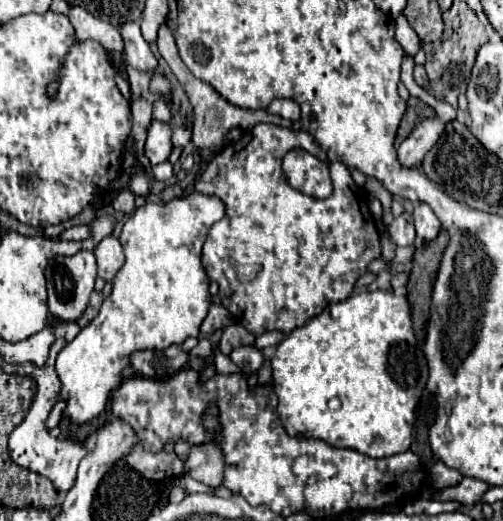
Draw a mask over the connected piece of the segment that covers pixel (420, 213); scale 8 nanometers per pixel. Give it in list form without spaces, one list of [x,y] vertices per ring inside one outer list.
[[[426,203],[416,205],[416,209],[414,209],[414,225],[416,225],[416,235],[422,241],[432,241],[440,231],[440,221]]]

